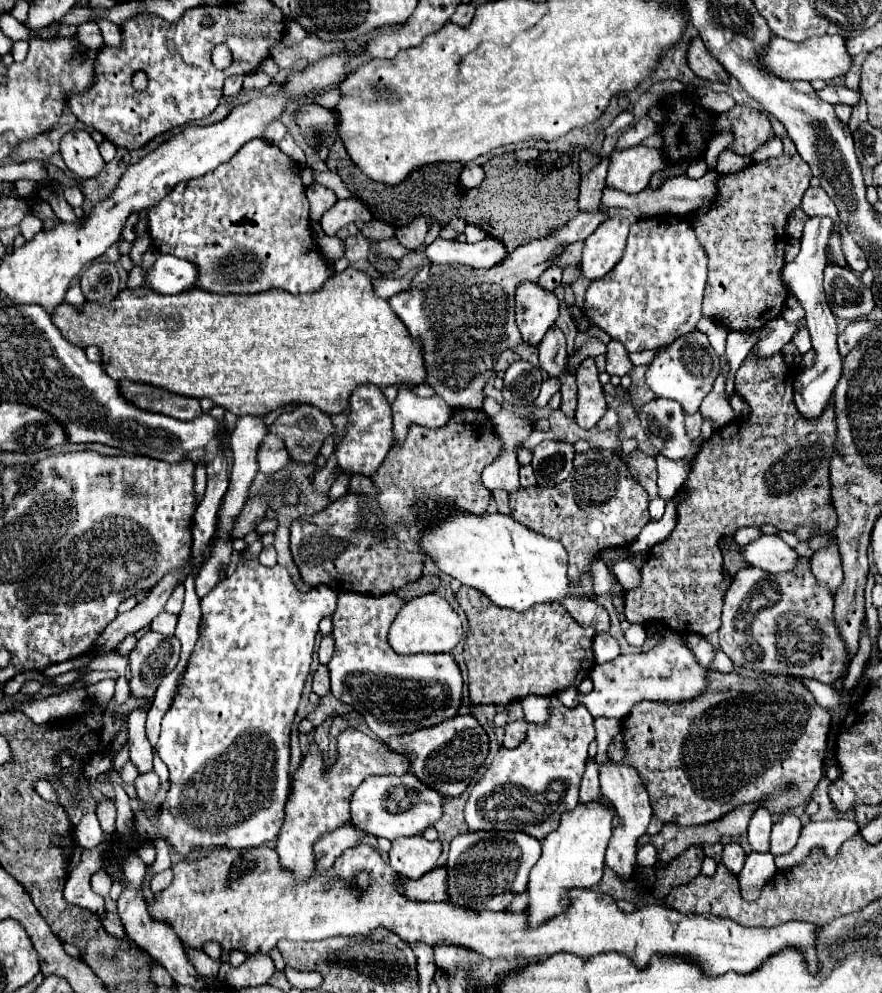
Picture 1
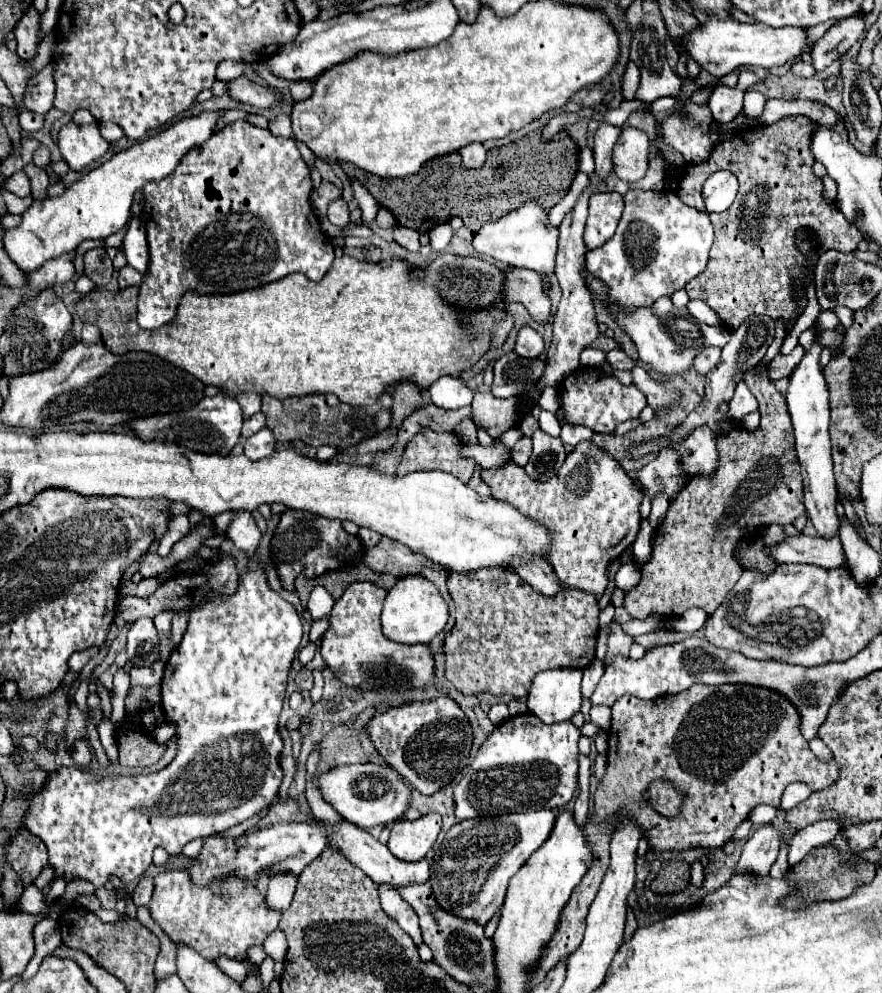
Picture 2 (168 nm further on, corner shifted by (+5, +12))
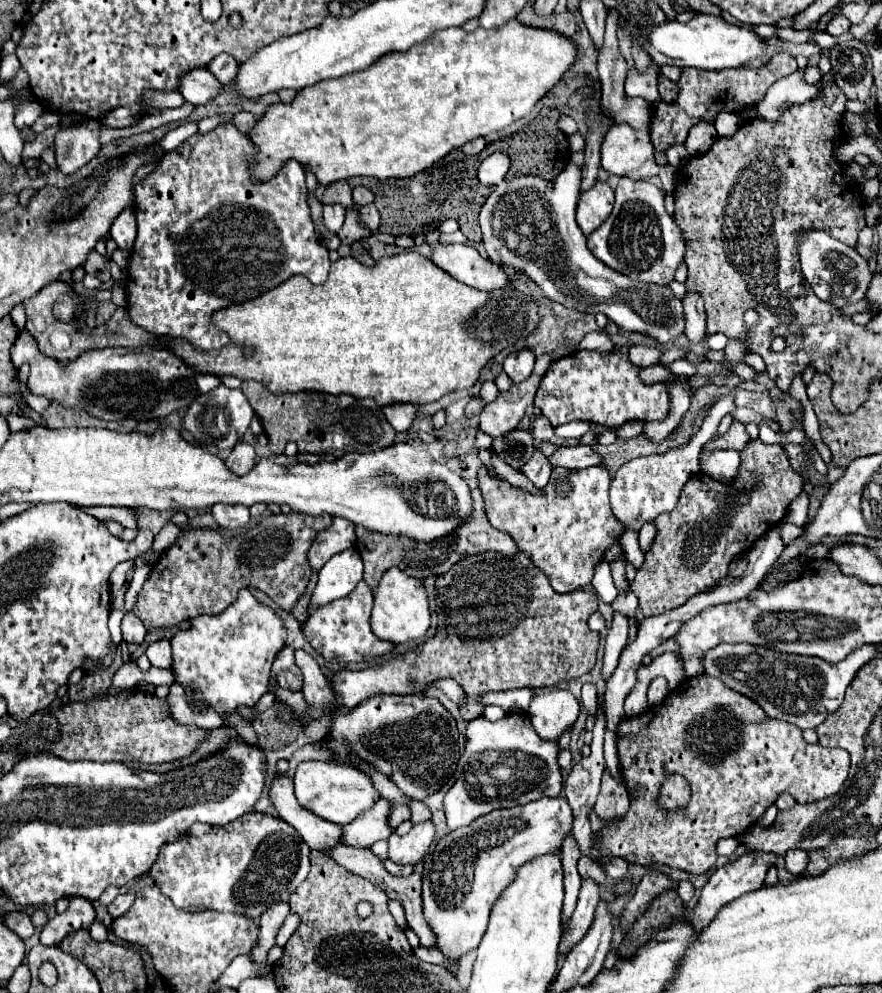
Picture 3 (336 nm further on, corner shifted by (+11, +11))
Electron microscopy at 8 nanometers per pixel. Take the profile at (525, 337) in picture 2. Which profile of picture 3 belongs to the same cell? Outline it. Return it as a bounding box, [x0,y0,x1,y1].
[503,348,535,384]

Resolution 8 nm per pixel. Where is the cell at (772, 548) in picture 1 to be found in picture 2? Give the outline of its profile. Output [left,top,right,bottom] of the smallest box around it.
[767,535,845,567]

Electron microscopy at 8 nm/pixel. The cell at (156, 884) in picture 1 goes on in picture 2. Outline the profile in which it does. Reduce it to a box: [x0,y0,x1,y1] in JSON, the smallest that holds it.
[131,877,153,907]

